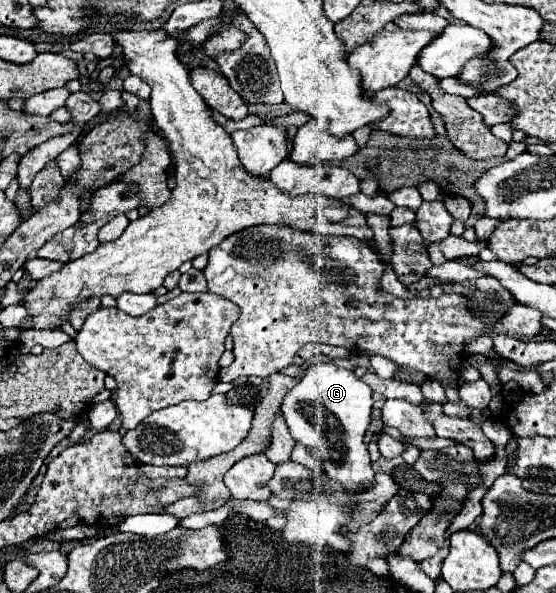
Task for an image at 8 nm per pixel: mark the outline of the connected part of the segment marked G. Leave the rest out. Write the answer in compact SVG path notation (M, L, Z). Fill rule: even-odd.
M331 361L311 363L281 403L281 413L291 437L305 445L321 461L327 475L341 483L349 495L363 493L375 485L375 471L371 467L367 445L363 443L371 405L371 389L355 377L353 371L337 367Z

